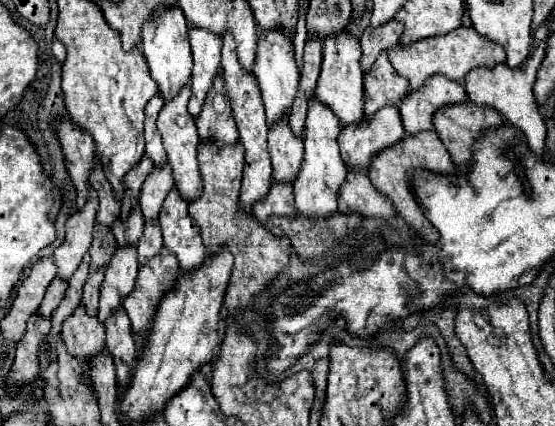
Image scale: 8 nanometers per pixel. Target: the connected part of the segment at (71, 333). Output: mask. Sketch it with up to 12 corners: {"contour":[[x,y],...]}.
{"contour":[[83,303],[63,321],[61,337],[81,361],[105,347],[105,327]]}

